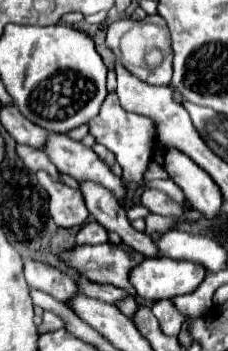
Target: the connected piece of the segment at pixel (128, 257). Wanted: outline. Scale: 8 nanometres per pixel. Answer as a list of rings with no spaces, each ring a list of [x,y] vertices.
[[[107,242],[97,246],[75,246],[73,250],[63,254],[63,260],[89,280],[99,284],[113,284],[117,288],[123,288],[127,294],[135,296],[129,282],[129,274],[135,266],[145,260],[145,256],[125,246],[123,242]]]

